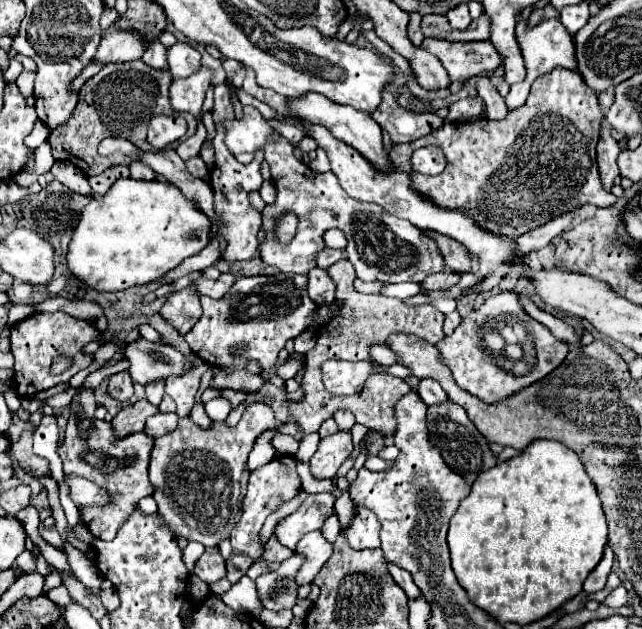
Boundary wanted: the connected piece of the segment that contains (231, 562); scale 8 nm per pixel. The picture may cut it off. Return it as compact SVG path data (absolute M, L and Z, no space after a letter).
M231 555L227 559L227 581L235 585L245 575L245 571L251 567L251 563L253 559L247 555Z

